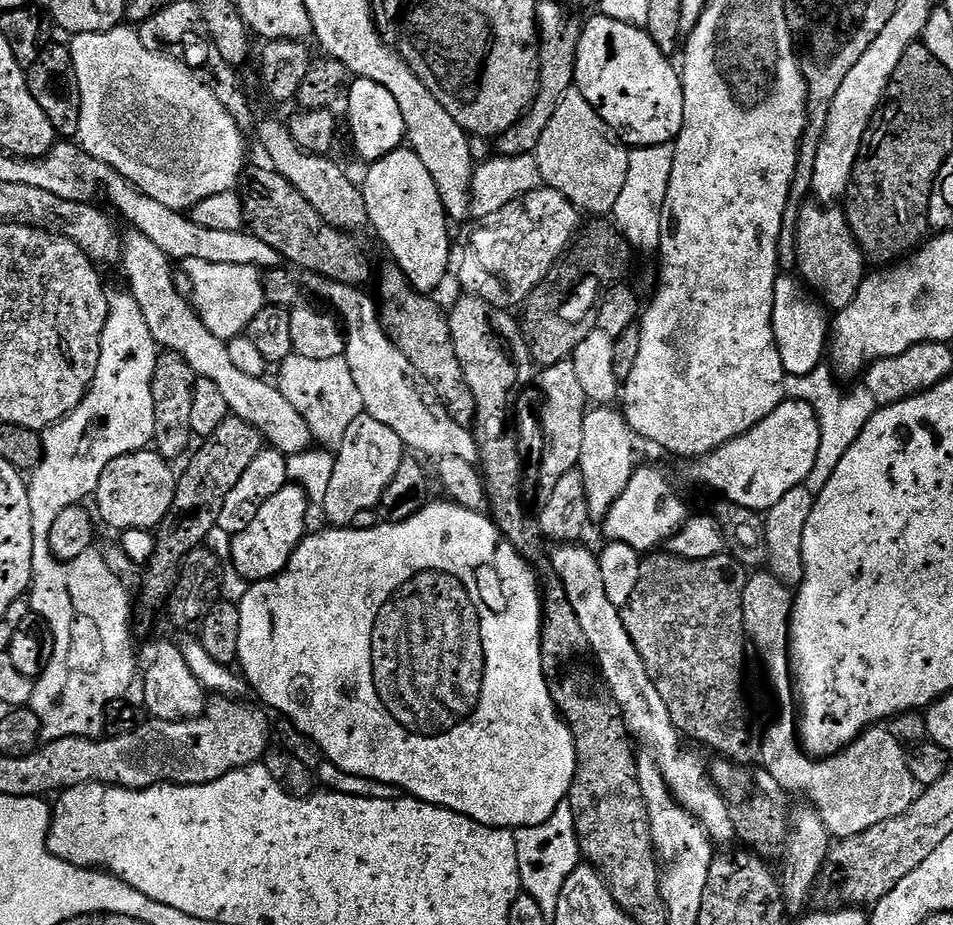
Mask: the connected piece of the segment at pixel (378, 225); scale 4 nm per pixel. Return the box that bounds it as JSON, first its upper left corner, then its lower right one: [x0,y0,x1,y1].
[362,146,452,294]

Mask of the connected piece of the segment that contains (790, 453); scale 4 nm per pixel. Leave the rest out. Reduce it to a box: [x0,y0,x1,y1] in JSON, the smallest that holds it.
[695,398,820,514]

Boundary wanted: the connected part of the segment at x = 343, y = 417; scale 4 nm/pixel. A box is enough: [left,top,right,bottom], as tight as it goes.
[278,355,365,449]

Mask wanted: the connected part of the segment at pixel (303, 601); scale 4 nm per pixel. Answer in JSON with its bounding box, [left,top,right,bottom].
[238,502,576,830]

